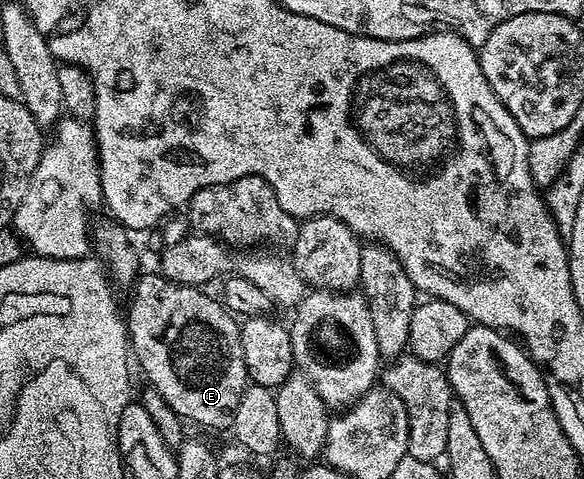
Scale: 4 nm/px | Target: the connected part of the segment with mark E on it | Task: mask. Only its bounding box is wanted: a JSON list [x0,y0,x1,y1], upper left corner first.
[125,273,248,428]

